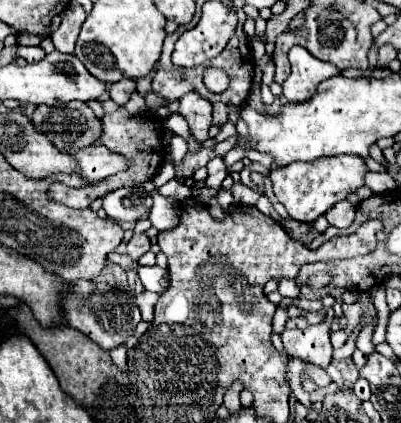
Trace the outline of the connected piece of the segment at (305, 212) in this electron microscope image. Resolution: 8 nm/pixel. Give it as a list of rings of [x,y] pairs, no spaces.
[[[332,156],[312,162],[294,162],[286,168],[276,168],[270,172],[274,184],[274,194],[278,202],[288,210],[290,218],[298,222],[314,222],[318,216],[326,214],[336,202],[344,200],[356,188],[364,186],[364,174],[368,166],[360,156]]]

